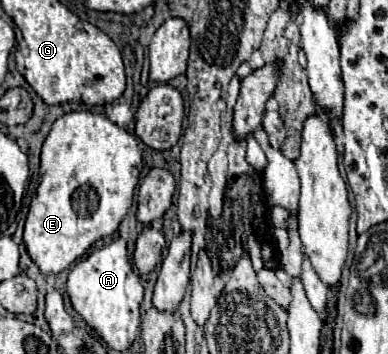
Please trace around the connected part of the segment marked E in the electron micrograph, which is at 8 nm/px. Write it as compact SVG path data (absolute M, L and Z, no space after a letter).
M71 111L53 123L41 147L41 181L35 197L31 199L23 235L27 253L43 275L57 275L65 271L73 261L85 255L95 241L117 231L121 219L127 215L133 203L133 193L139 183L141 167L143 159L137 139L129 135L123 127L111 123L107 115L93 111Z

